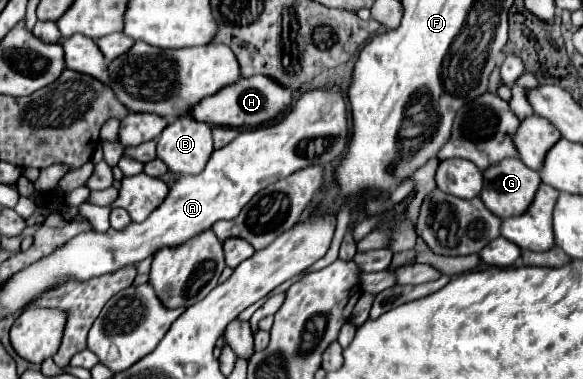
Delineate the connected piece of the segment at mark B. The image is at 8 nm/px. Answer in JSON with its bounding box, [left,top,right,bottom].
[156,114,212,174]

